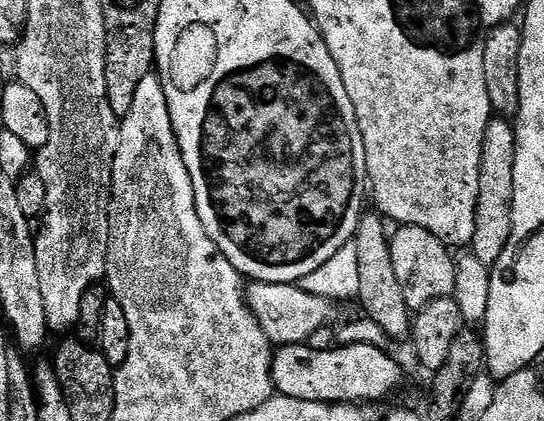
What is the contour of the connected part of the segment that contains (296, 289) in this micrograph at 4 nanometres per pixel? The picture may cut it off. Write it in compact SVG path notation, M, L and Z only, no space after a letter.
M250 282L245 288L245 302L249 304L255 321L267 333L269 342L286 347L292 343L309 343L320 327L329 323L334 304L328 299L307 293L295 283Z

